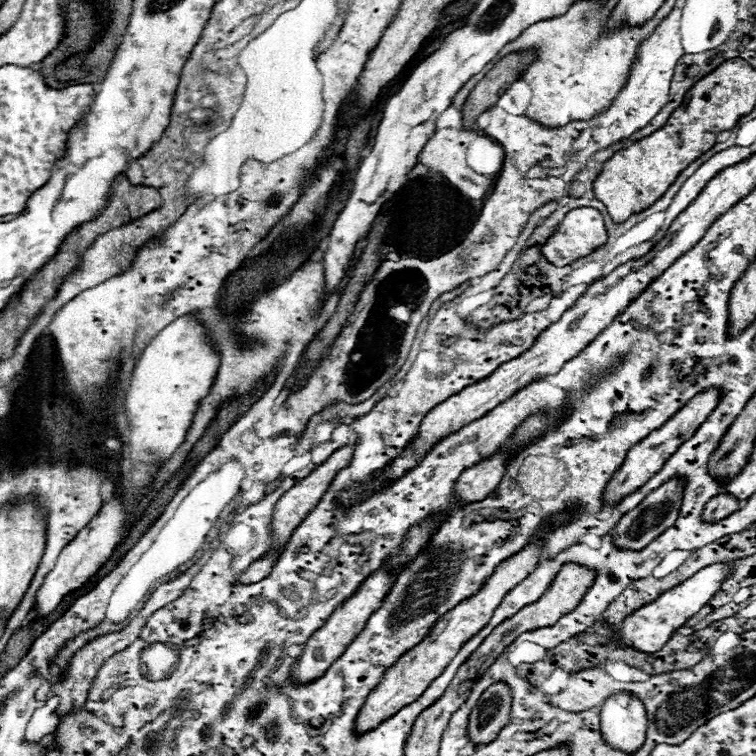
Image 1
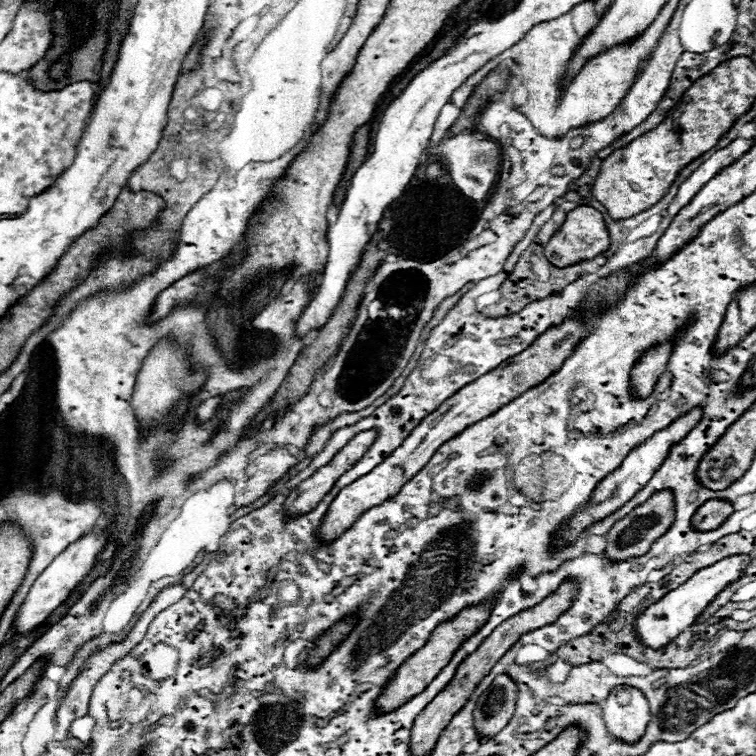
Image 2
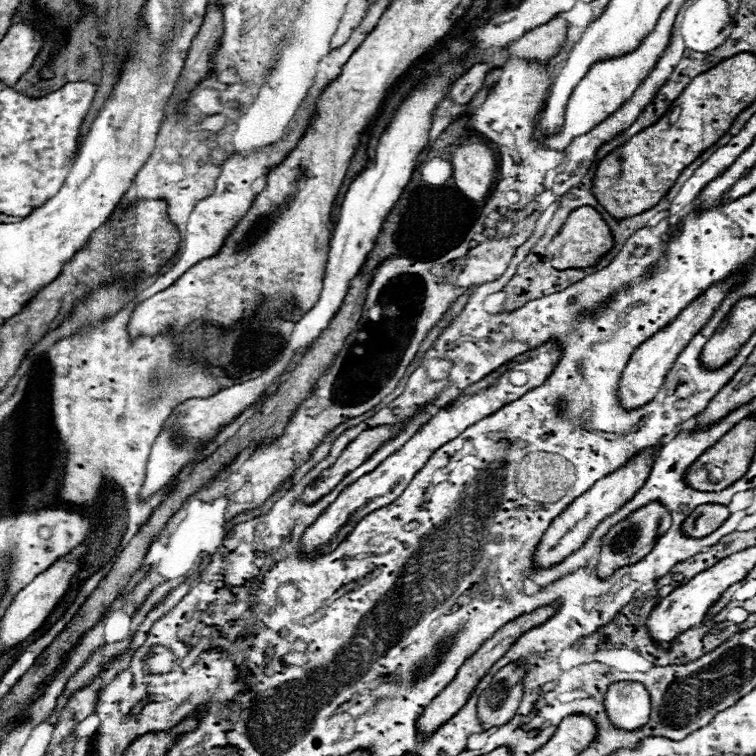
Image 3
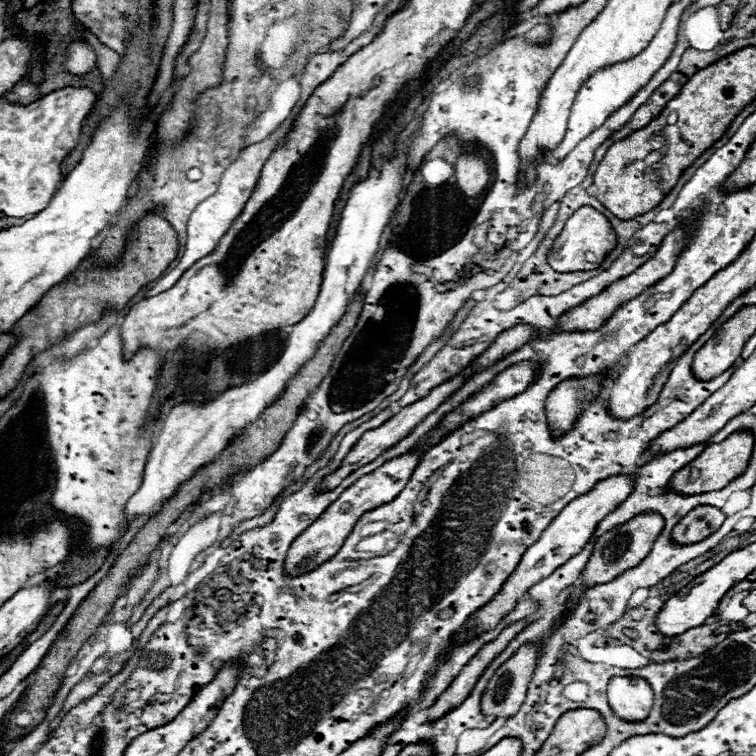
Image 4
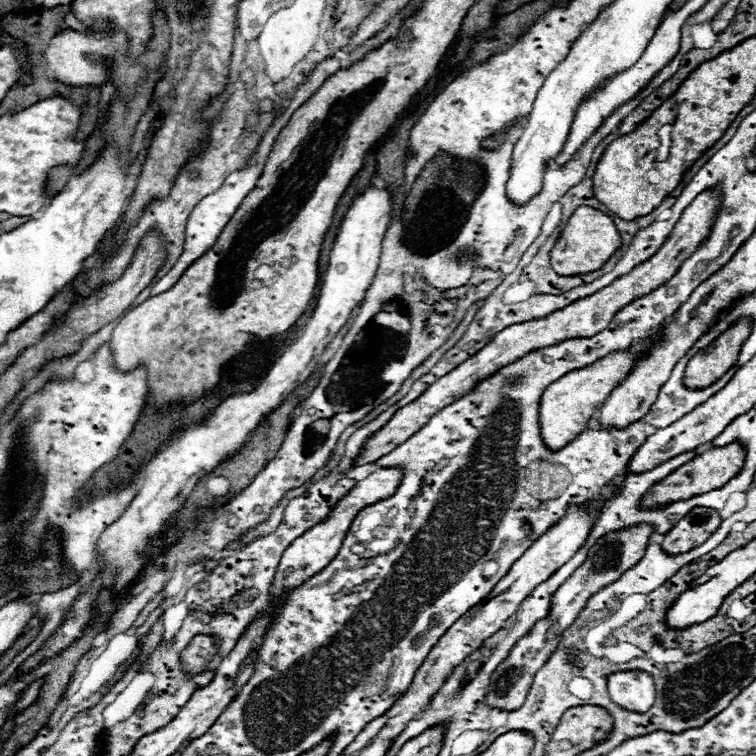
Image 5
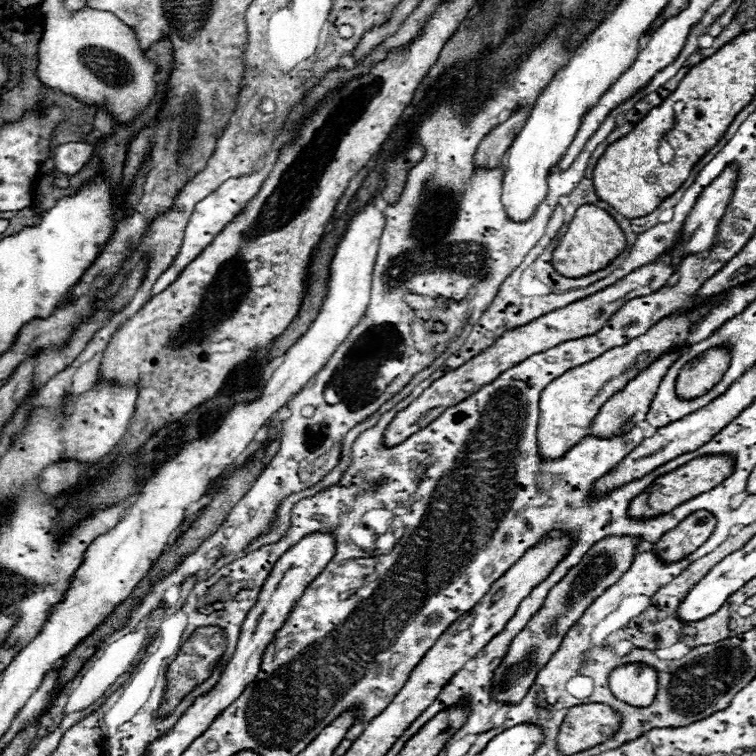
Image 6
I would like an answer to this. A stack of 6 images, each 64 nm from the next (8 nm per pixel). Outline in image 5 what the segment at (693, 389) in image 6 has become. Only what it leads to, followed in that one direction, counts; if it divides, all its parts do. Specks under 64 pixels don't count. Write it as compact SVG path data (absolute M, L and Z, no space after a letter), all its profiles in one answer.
M742 318L722 332L710 346L694 354L684 372L684 384L688 388L706 388L726 374L738 360L742 342L752 330L752 320Z

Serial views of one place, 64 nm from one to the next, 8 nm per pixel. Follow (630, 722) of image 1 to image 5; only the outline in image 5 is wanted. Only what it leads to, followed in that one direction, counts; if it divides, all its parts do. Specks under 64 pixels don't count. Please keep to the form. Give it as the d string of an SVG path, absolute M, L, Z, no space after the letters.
M640 670L616 672L608 678L608 694L612 702L630 712L648 712L654 704L654 680Z

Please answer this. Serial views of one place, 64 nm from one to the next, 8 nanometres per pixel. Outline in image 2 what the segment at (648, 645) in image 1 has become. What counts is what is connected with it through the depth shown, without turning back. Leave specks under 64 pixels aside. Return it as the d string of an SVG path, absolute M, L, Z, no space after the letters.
M730 556L726 560L720 560L708 568L698 570L690 580L686 580L684 584L680 584L678 588L674 588L666 596L662 596L662 600L658 600L656 604L650 604L634 620L634 630L640 638L640 642L654 650L666 646L674 636L678 636L690 624L694 624L694 620L702 614L702 610L710 604L710 600L714 600L714 596L718 592L722 592L722 588L726 588L726 584L730 584L742 576L742 570L746 568L748 562L750 562L750 556Z

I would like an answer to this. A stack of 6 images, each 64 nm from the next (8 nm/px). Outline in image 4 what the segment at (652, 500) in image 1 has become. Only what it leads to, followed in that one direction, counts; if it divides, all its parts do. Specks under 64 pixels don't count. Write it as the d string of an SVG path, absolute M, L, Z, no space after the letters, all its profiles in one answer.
M646 512L646 514L638 514L634 518L630 518L628 522L608 530L606 534L602 534L596 544L594 544L594 552L590 556L588 566L582 572L582 582L586 586L594 586L594 584L604 584L614 580L618 574L622 574L628 568L638 566L650 552L652 544L656 542L656 538L660 536L664 528L664 518L658 512Z

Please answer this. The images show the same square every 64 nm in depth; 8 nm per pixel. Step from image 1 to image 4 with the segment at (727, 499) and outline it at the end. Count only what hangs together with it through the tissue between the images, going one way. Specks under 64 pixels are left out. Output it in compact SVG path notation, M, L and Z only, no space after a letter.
M698 506L692 512L688 512L674 528L672 538L678 544L692 544L700 542L712 532L716 532L722 522L726 520L726 514L716 506Z

